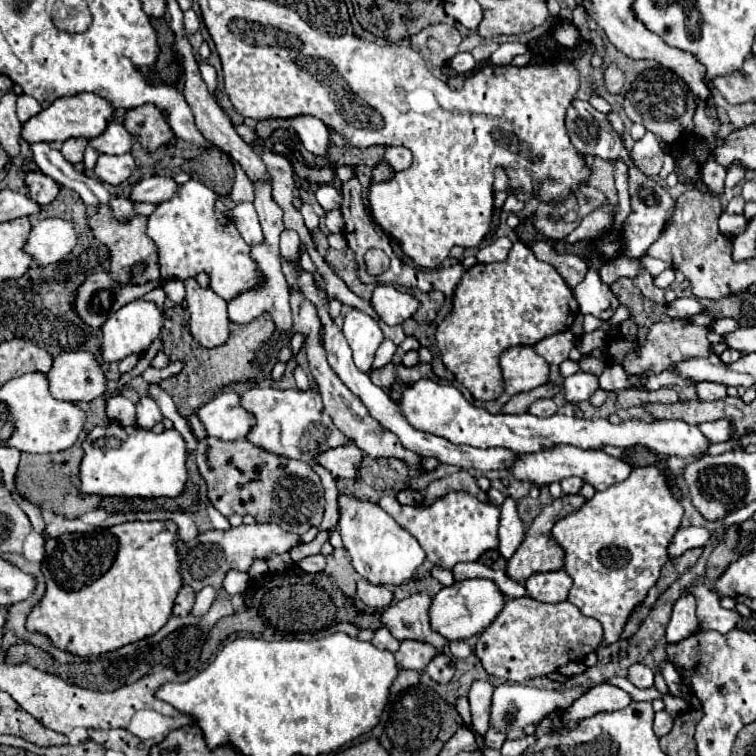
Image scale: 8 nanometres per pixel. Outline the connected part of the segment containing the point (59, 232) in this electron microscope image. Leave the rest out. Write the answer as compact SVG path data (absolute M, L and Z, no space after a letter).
M41 219L33 225L25 251L29 251L39 265L61 261L77 245L77 229L73 221Z

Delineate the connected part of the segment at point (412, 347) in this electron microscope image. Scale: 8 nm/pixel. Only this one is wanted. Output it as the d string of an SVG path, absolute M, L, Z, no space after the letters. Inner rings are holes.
M407 337L399 347L397 347L397 351L395 351L395 355L393 355L393 365L399 365L401 363L401 359L403 359L403 355L407 353L407 351L417 351L421 345L419 345L419 341L415 339L415 337Z

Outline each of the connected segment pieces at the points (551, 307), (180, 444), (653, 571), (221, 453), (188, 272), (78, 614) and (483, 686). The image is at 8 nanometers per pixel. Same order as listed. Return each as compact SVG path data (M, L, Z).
M516 241L513 249L509 251L509 257L501 263L477 263L471 269L465 271L461 277L461 283L455 289L453 295L453 309L451 313L439 323L437 327L437 345L441 351L443 365L455 375L455 379L469 389L473 399L477 401L495 401L505 387L499 357L505 349L517 347L517 345L535 345L545 337L551 337L555 333L567 331L577 315L577 303L571 293L571 287L561 279L561 275L551 267L543 265L535 259L531 249Z
M111 423L109 427L95 427L85 443L85 457L81 461L81 493L85 495L115 495L115 497L177 497L189 479L187 447L177 429L153 433L145 429L123 427Z
M649 465L633 469L625 481L595 493L581 511L555 523L553 537L565 549L563 569L573 579L567 601L585 617L601 623L603 639L599 647L621 639L627 617L657 583L661 567L669 561L667 545L681 519L683 507L673 497L665 473Z
M207 437L197 445L197 467L207 483L209 501L225 517L253 515L257 523L277 523L281 529L299 535L321 523L323 485L311 465L303 461L265 451L247 439L221 441Z
M189 181L181 185L181 191L171 199L161 203L153 215L147 221L147 235L157 243L159 247L159 263L161 263L161 279L187 279L195 277L197 273L205 271L211 277L211 289L221 295L223 299L233 299L237 291L247 291L249 287L257 287L257 267L253 267L253 261L249 257L251 247L239 237L239 231L235 225L229 225L227 229L219 227L213 217L213 203L215 203L215 191L203 185L201 181Z
M127 521L93 533L67 533L55 539L45 537L45 551L49 551L49 555L41 569L47 579L47 591L27 619L29 631L47 635L57 647L79 657L109 653L127 643L151 637L171 617L175 597L183 587L177 543L179 533L173 521Z
M473 681L469 687L469 705L471 705L471 715L473 715L473 729L477 733L485 733L489 727L489 707L491 707L491 697L493 697L495 685L489 681Z

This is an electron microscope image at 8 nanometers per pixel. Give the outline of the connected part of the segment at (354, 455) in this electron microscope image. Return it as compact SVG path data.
M353 443L329 449L317 457L317 463L329 469L335 479L353 479L361 467L361 461L363 451Z

